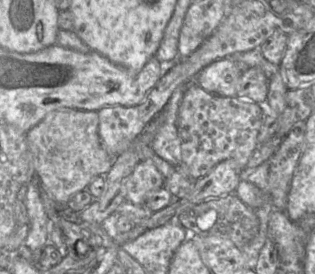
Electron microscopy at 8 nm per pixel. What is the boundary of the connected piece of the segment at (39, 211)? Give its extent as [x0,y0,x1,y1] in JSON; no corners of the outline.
[24,181,49,251]

